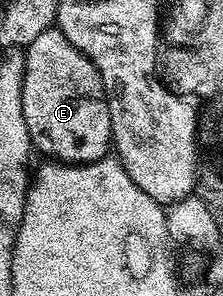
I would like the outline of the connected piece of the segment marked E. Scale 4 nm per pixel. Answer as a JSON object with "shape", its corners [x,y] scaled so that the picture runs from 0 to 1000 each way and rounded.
{"shape":[[[242,91],[193,105],[193,118],[157,128],[157,145],[108,155],[112,250],[94,331],[103,334],[103,402],[130,432],[130,473],[143,500],[206,517],[206,534],[300,557],[386,557],[435,544],[493,514],[507,446],[498,443],[498,389],[489,348],[471,321],[471,294],[435,230],[399,199],[359,179],[318,145],[300,145],[300,118]]]}

